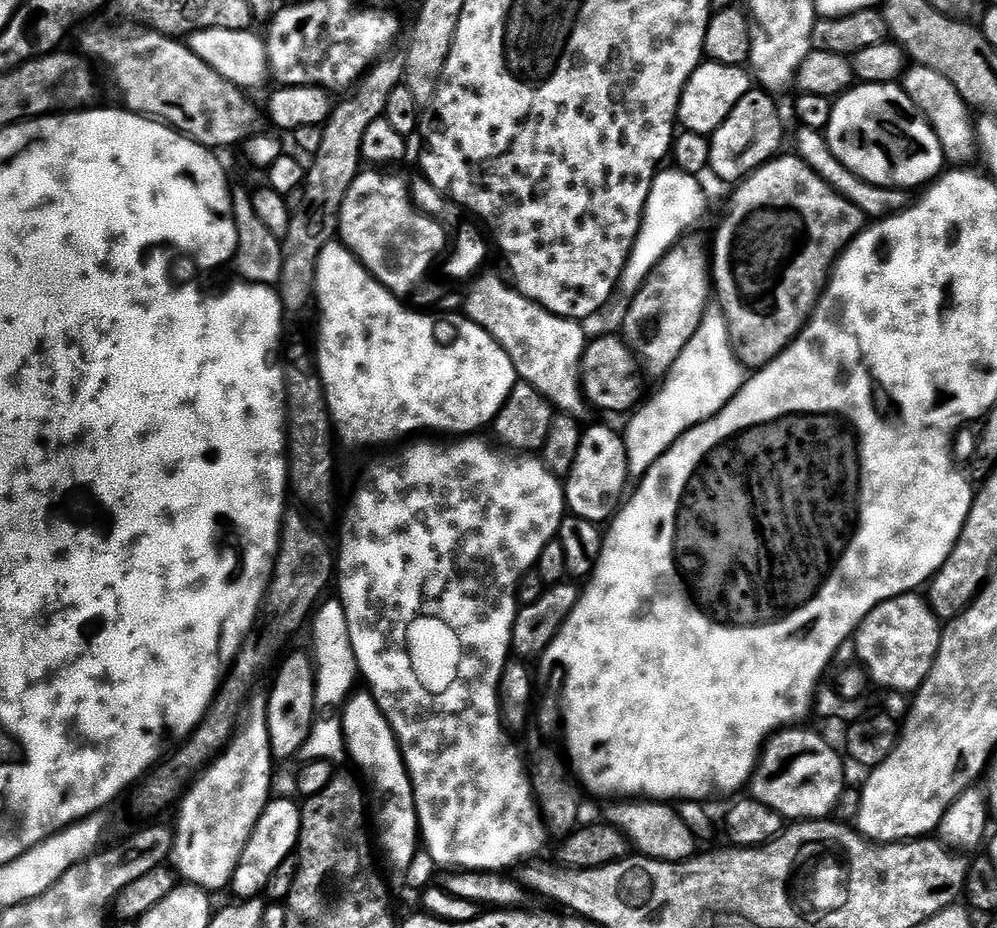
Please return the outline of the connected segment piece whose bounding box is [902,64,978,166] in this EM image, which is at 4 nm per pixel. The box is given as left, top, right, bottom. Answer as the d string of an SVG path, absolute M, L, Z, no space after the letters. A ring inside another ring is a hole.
M917 64L909 67L902 77L904 93L910 102L916 104L916 109L928 120L928 125L938 134L938 142L944 151L944 159L952 166L972 166L978 160L978 137L973 113L968 103L954 90L954 82L950 78L942 78L938 70L930 70Z

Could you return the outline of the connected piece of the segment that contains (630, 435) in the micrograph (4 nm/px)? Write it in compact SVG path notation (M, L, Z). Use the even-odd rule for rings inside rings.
M719 310L705 312L698 330L690 342L686 342L682 354L678 354L663 377L664 385L631 413L632 421L628 429L623 429L629 477L643 478L652 469L653 462L666 454L666 450L679 436L718 415L740 393L745 379L746 369L732 349L724 313Z

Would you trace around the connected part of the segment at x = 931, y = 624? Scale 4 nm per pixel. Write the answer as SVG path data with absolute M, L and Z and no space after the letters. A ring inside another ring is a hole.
M908 592L905 596L895 596L870 610L854 633L854 645L860 655L859 663L866 669L873 685L881 684L896 692L915 693L924 685L925 678L930 674L932 663L936 660L942 621L934 614L931 604L923 595Z

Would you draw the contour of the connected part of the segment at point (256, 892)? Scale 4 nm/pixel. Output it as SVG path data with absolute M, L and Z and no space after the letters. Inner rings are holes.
M269 799L264 812L258 818L254 830L250 834L250 842L246 842L246 850L242 850L242 858L238 858L238 866L232 875L230 892L240 900L255 900L267 889L270 874L282 866L297 851L300 842L300 810L301 805L292 800Z

